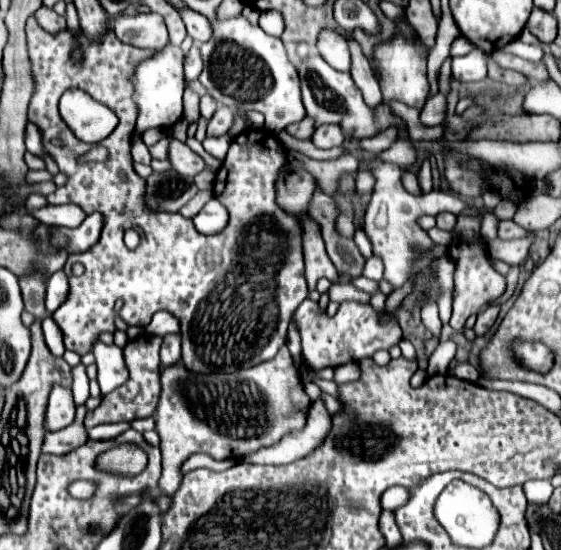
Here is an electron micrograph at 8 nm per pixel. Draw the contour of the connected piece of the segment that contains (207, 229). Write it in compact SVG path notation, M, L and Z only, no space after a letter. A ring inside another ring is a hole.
M212 198L212 200L200 210L200 214L194 216L196 230L202 232L202 234L222 232L222 230L226 228L226 222L228 222L228 210L226 210L216 198Z

